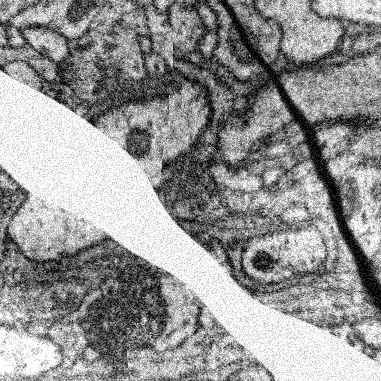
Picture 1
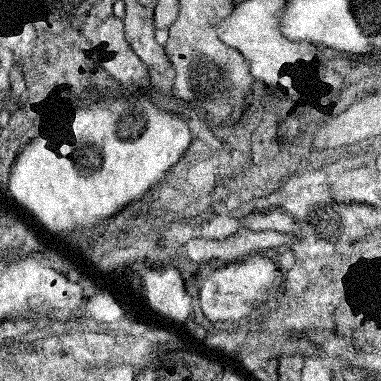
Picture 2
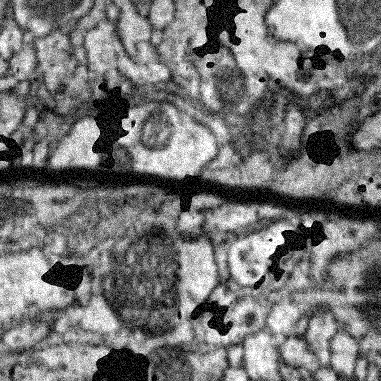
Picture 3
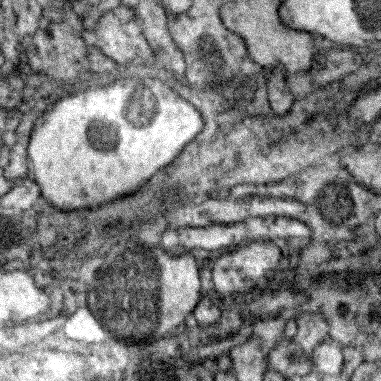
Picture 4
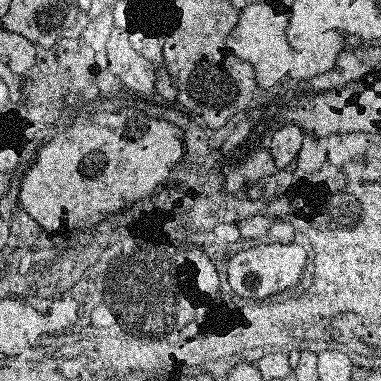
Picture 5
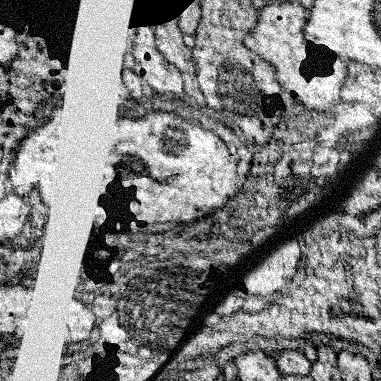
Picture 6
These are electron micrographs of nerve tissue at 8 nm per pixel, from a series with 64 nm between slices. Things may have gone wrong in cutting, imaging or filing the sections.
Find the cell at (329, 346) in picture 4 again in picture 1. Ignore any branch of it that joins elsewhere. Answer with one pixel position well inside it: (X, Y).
(376, 331)

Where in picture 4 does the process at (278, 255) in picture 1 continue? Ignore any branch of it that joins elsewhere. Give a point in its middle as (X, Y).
(236, 270)

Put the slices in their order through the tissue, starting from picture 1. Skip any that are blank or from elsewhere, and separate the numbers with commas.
1, 5, 6, 2, 3, 4

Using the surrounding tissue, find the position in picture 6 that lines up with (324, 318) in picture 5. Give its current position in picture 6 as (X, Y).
(336, 321)

